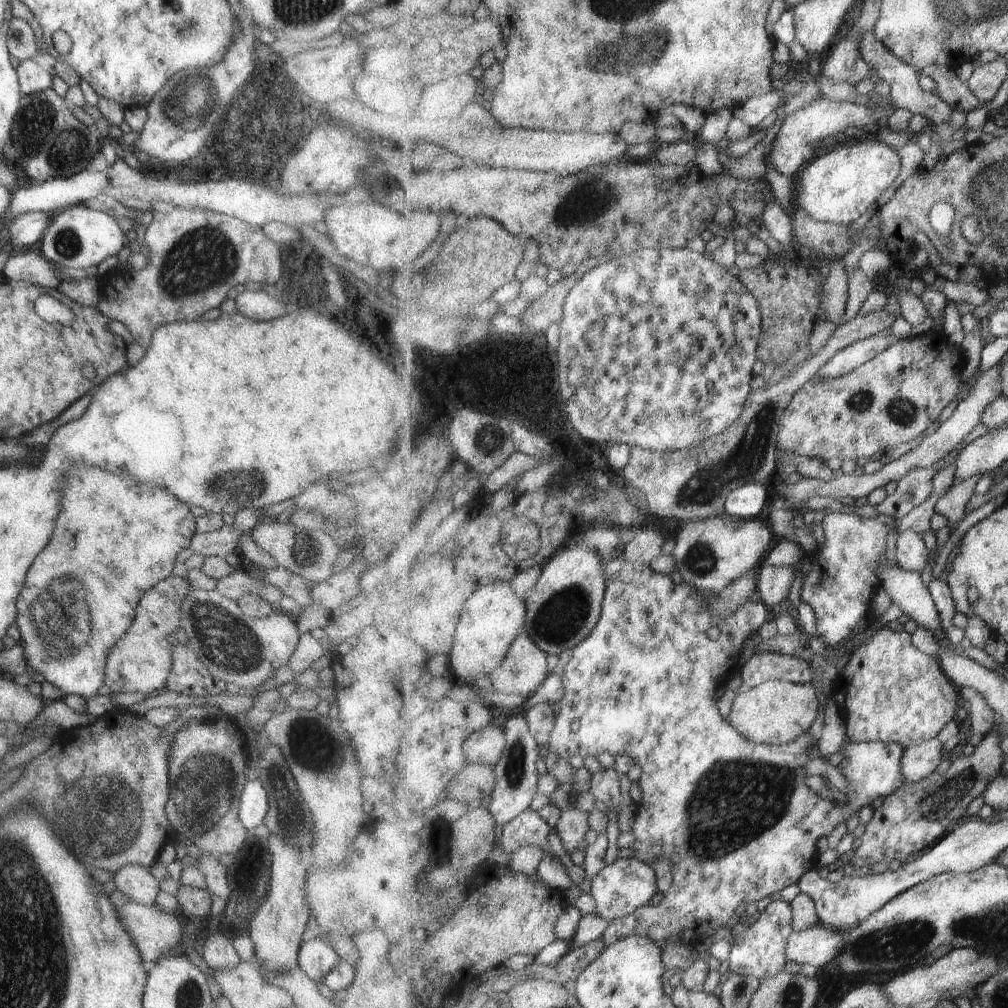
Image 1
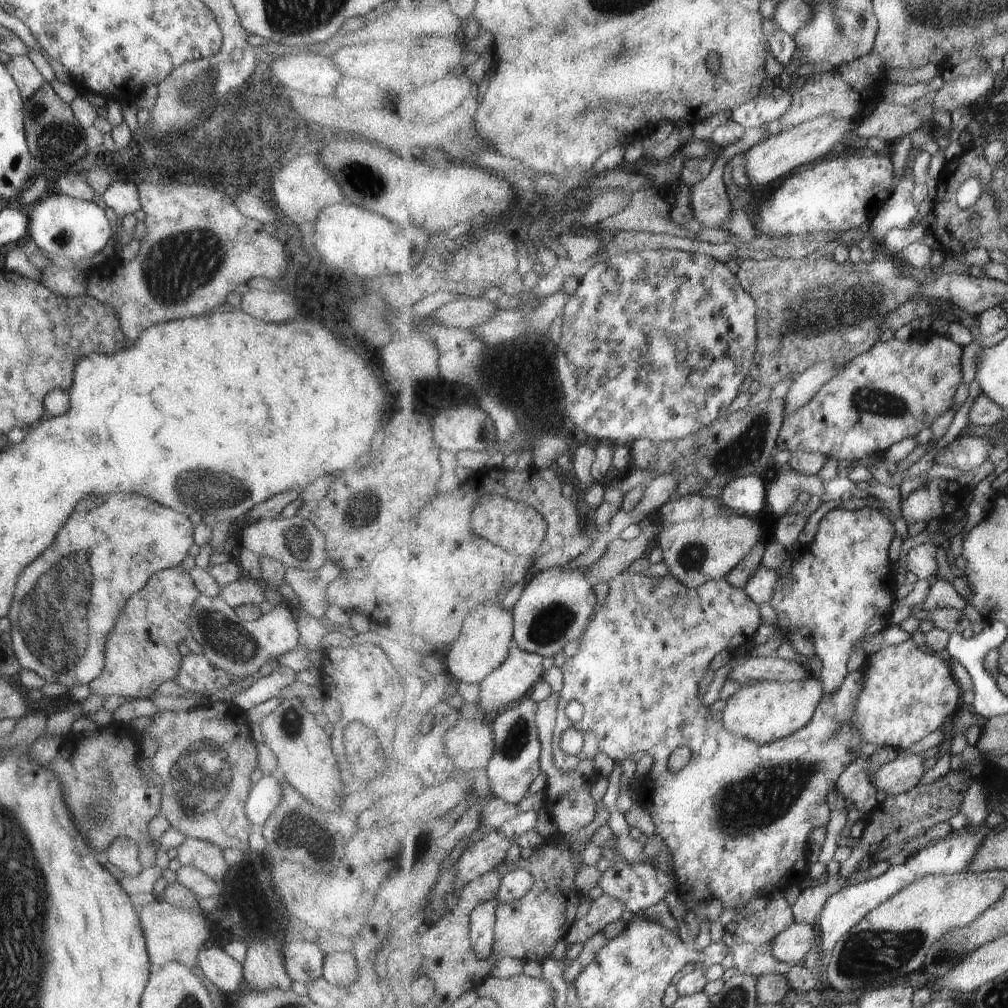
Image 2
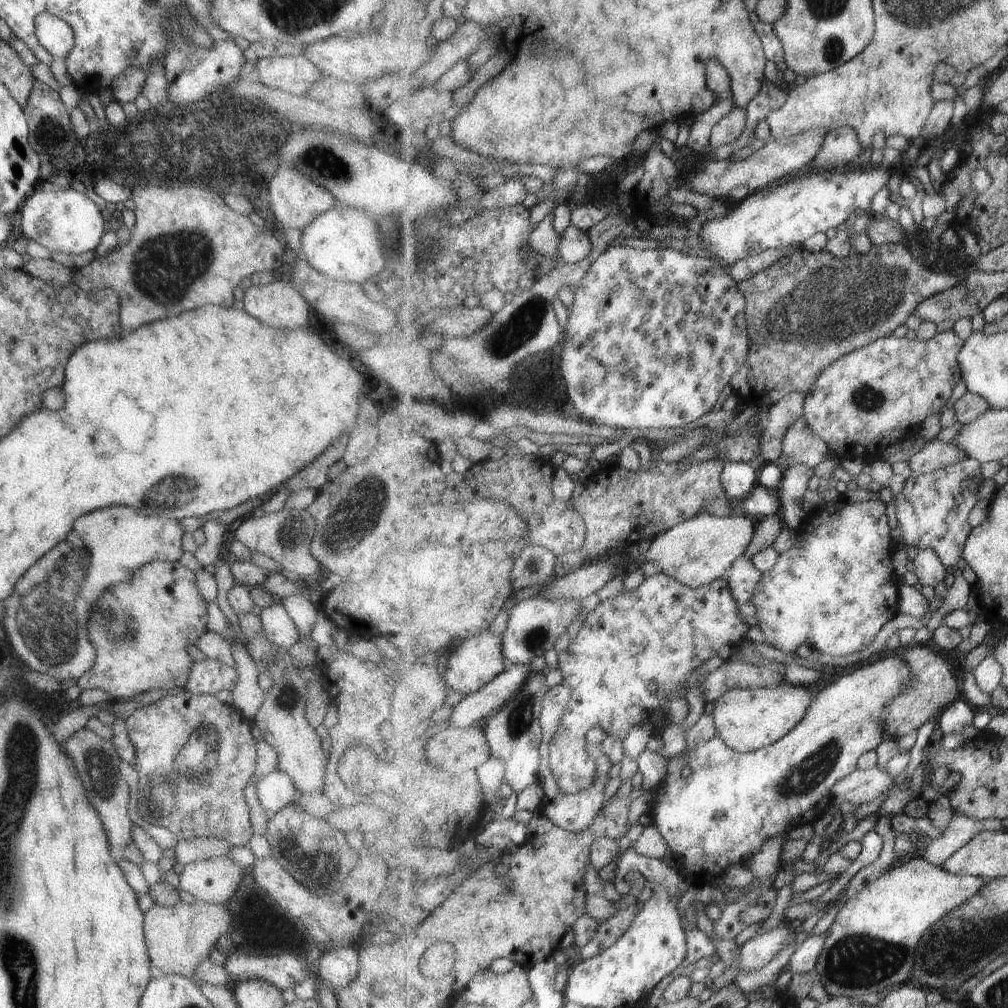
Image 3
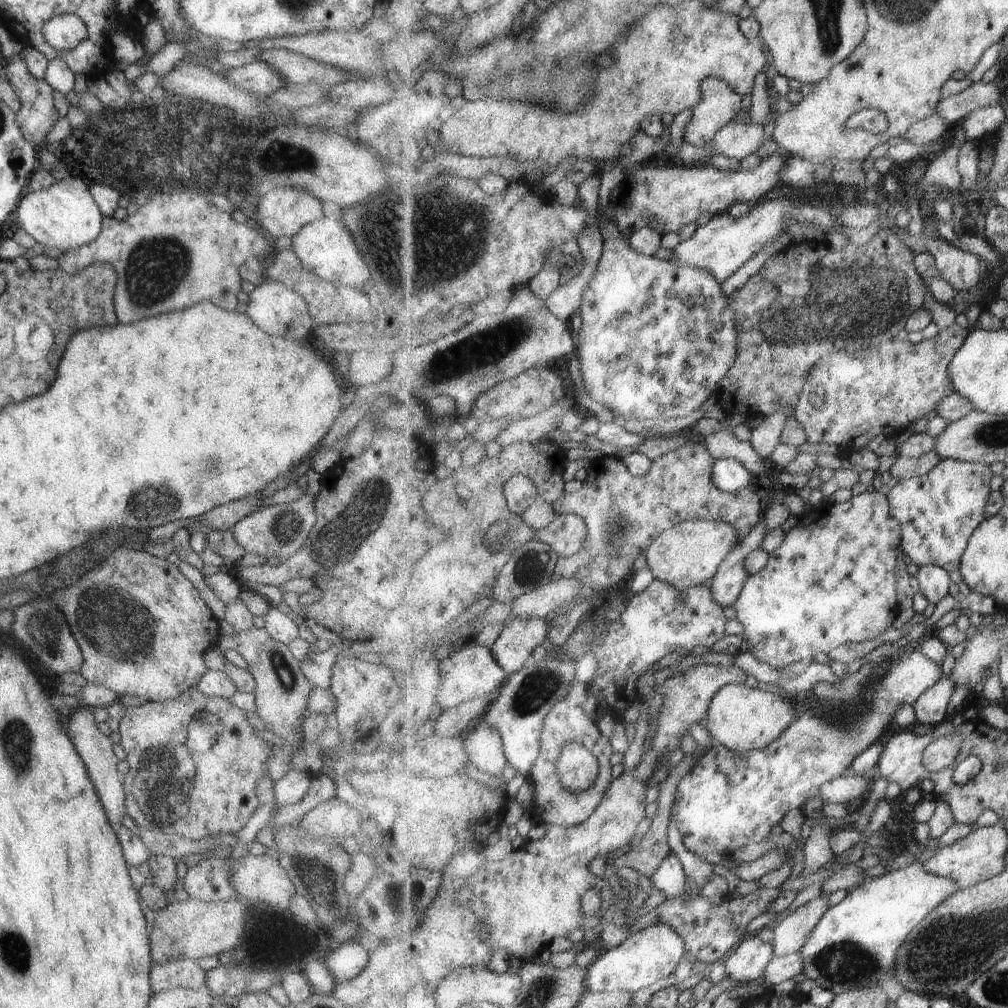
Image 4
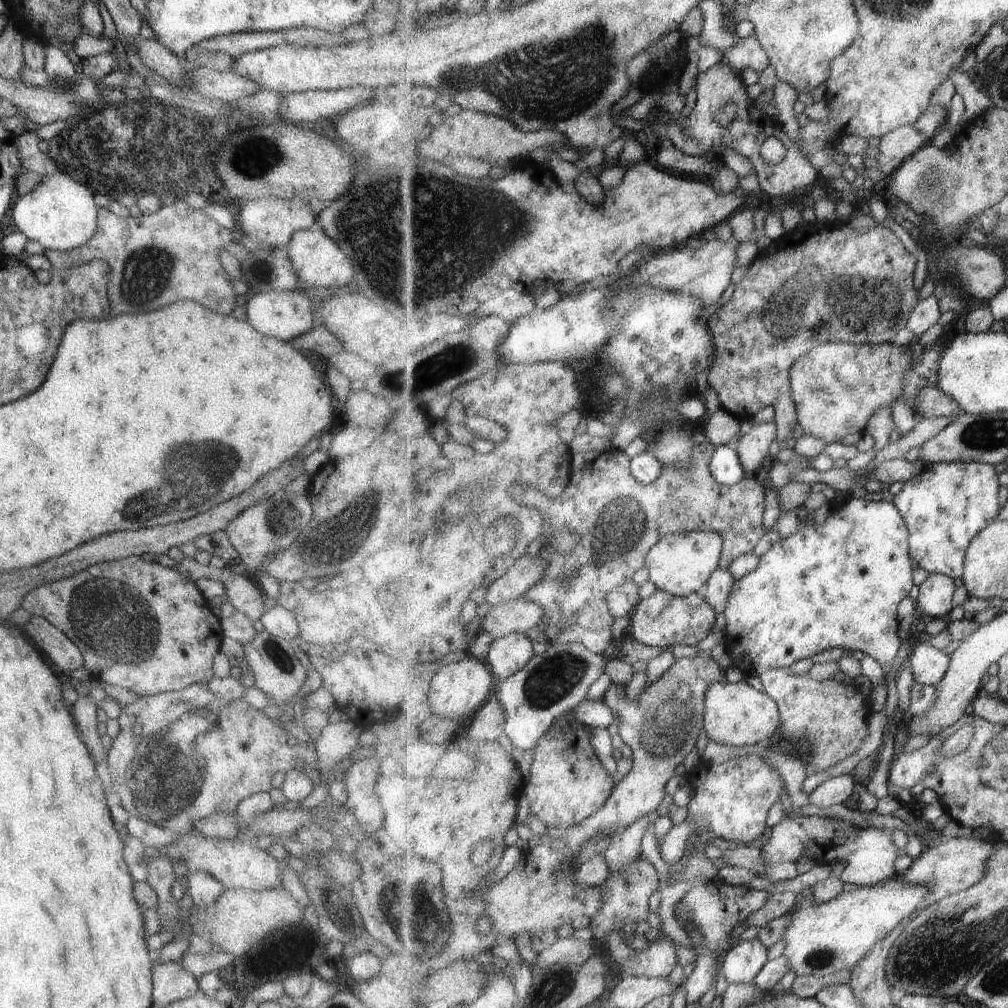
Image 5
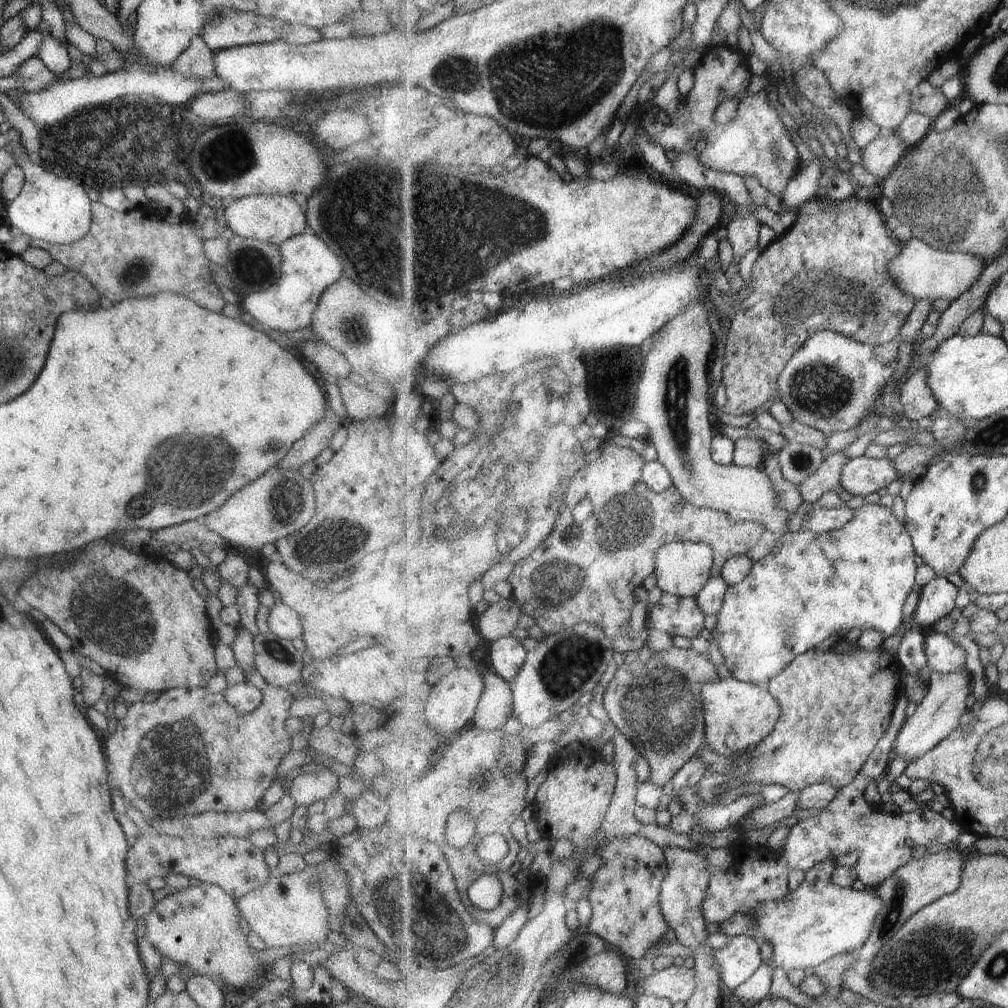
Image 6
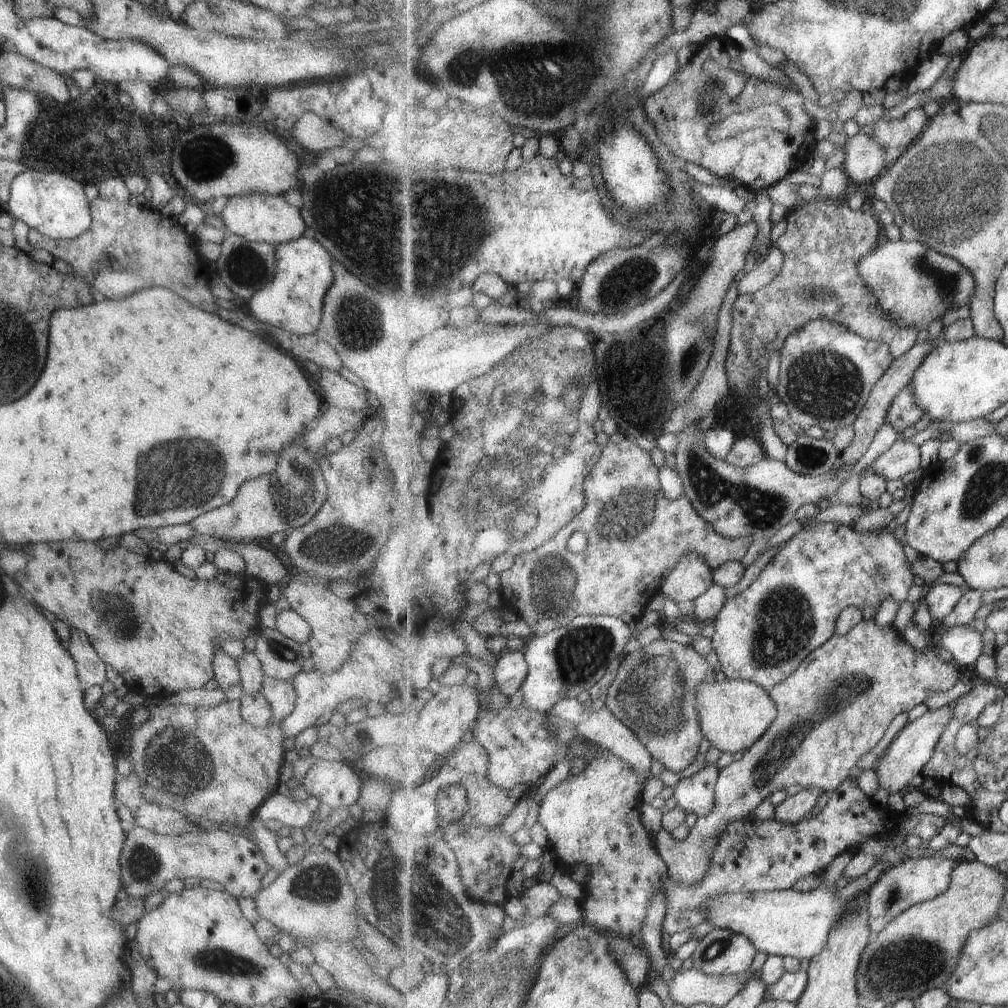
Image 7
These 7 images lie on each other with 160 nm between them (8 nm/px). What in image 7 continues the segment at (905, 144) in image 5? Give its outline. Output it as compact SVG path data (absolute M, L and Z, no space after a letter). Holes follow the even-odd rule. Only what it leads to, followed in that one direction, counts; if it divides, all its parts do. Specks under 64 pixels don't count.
M858 133L844 144L843 170L854 185L873 183L888 168L885 146L871 135Z

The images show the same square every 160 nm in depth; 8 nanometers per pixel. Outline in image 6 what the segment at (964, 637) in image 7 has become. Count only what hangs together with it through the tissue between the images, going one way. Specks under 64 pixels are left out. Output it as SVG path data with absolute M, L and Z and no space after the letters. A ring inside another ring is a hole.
M944 627L926 638L925 650L929 666L941 674L957 672L967 664L967 650L953 642Z

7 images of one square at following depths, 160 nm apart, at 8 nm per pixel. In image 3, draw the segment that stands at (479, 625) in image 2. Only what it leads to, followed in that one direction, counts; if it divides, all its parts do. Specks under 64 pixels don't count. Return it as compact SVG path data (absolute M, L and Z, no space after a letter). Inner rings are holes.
M482 631L471 638L465 639L444 664L441 665L441 683L451 691L457 691L467 696L480 691L493 679L505 672L507 661L504 658L503 634L492 634Z

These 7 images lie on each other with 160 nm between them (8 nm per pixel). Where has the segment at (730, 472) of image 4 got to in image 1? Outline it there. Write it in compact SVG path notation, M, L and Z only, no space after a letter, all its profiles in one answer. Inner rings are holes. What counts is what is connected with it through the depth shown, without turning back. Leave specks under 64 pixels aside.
M747 483L729 493L725 500L728 516L739 518L757 518L767 500L772 496L772 489L767 483Z

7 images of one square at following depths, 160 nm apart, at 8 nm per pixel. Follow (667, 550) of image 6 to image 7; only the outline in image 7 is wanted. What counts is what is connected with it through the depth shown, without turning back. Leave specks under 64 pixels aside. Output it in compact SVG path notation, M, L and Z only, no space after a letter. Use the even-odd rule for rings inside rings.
M689 553L668 576L661 594L677 604L695 602L715 584L712 569L699 554Z

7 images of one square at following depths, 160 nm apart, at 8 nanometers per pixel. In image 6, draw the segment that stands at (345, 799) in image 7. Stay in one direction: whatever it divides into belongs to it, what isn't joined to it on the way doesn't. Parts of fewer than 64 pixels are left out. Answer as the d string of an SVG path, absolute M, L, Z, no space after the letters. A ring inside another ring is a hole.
M329 768L307 769L293 779L287 790L296 806L307 807L316 800L327 799L337 790L337 776Z

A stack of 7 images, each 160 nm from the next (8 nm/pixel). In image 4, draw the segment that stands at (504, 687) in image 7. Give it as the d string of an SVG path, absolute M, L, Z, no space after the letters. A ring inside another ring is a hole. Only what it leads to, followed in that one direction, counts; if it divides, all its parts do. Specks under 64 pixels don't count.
M515 618L504 625L491 651L509 676L532 662L533 650L545 642L545 618Z

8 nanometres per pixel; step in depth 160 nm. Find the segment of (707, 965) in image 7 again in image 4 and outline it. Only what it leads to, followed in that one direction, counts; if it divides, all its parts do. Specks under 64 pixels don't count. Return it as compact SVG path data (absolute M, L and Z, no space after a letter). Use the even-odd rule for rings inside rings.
M757 933L747 935L725 960L724 974L739 983L761 982L768 964L776 956L774 945L763 942Z

